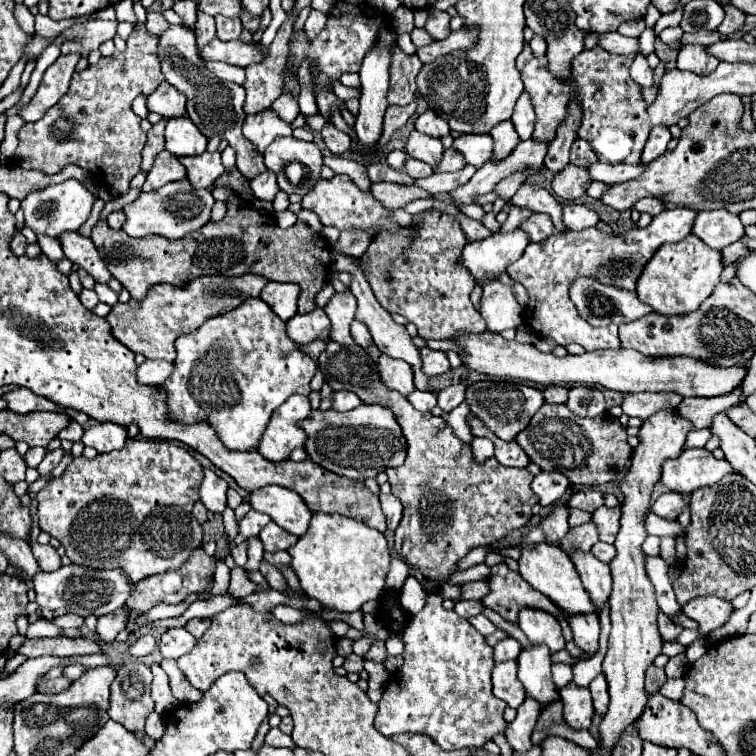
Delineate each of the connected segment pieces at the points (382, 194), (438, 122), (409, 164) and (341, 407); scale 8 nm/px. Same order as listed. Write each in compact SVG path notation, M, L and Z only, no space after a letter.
M378 182L372 184L370 192L374 194L376 200L380 200L386 208L396 210L396 208L404 208L408 202L420 200L420 198L432 198L430 192L418 188L418 186L402 186L402 184L390 184L390 182Z
M426 110L424 114L420 114L416 118L416 130L440 138L440 136L448 136L450 134L450 126L448 122L444 122L438 114L434 114L434 110Z
M408 158L406 164L404 164L404 170L410 178L426 178L432 174L432 168L426 164L426 162L418 162L416 158Z
M336 392L336 394L334 394L334 404L332 404L332 408L338 410L338 412L346 412L346 410L358 408L360 404L362 404L362 402L360 402L360 398L358 398L356 394L352 394L352 392Z

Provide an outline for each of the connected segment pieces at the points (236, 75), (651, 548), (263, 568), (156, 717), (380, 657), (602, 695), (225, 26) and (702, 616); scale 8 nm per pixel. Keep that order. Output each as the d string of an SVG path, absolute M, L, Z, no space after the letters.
M204 62L204 66L220 80L228 80L234 84L244 82L244 68L236 68L236 66L226 64L226 62Z
M648 535L645 539L642 548L648 556L660 555L660 538L657 536Z
M260 562L260 572L264 574L264 578L266 578L266 582L270 584L272 590L278 590L278 592L284 594L286 580L284 580L284 576L276 568L272 568L268 562Z
M152 712L148 718L146 718L146 734L152 738L152 740L158 740L162 734L164 734L164 720L160 714Z
M374 642L370 646L370 652L364 658L372 660L372 662L384 662L384 658L386 658L386 646L384 646L384 642Z
M598 674L592 682L590 682L590 692L592 692L592 698L594 698L594 712L596 714L604 714L608 710L608 686L606 686L606 678L602 674Z
M216 16L216 28L218 28L218 38L222 42L240 40L240 34L244 30L244 26L238 18L226 18L226 16Z
M704 596L696 598L696 602L688 602L688 606L682 608L682 612L700 624L698 632L706 634L728 622L732 614L732 604L714 596Z

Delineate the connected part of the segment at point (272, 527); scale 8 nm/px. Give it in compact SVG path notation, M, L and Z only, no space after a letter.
M268 522L260 534L258 534L262 546L266 552L278 552L278 550L288 550L290 546L294 546L294 542L298 540L298 536L282 530L276 522Z

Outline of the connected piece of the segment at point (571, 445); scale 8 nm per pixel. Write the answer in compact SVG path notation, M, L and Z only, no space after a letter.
M544 404L532 418L532 424L518 434L516 442L542 470L562 472L578 486L600 486L614 480L630 460L632 448L626 438L626 428L608 412L594 418L582 418L564 404Z

